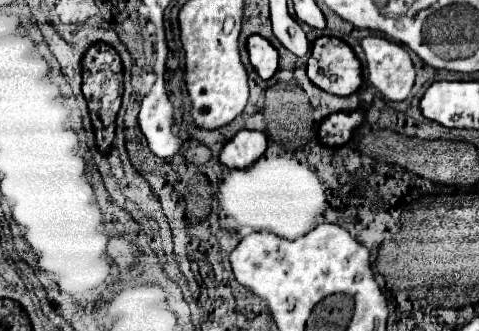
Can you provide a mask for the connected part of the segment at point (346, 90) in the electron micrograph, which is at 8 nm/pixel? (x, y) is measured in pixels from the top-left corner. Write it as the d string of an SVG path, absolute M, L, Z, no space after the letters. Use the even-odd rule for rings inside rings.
M321 36L313 42L307 76L329 94L349 96L361 86L361 64L343 40Z

